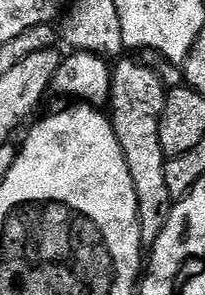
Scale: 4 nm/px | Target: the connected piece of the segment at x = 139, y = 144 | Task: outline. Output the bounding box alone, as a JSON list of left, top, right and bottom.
[108,59,172,246]

